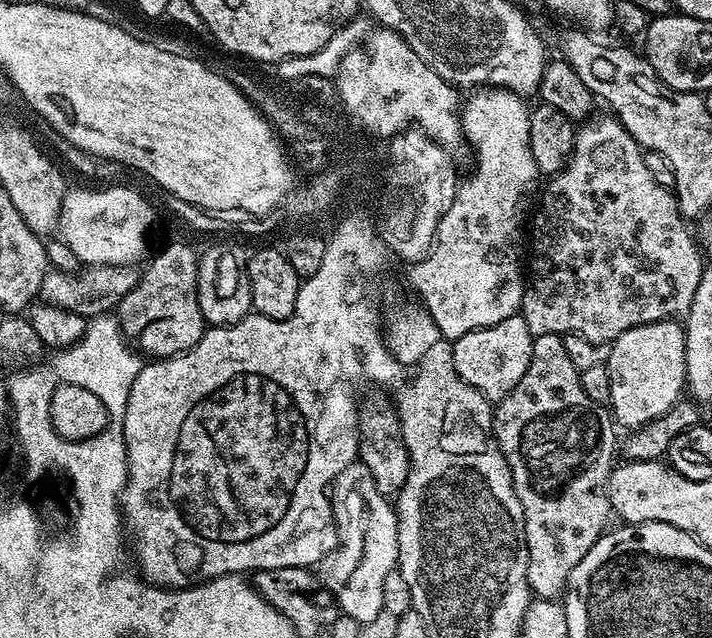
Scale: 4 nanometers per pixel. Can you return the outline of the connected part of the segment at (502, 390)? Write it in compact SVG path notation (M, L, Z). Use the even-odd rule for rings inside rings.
M517 314L498 322L494 326L475 328L451 341L454 354L454 370L462 382L470 382L488 400L498 402L518 386L526 366L530 366L533 342L530 326L526 326L523 315Z

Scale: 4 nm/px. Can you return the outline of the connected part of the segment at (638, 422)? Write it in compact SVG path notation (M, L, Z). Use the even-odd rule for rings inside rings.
M675 319L659 320L634 326L611 341L612 349L606 365L612 375L610 411L621 429L645 428L650 422L662 418L662 414L682 399L688 374L684 330L685 325Z

